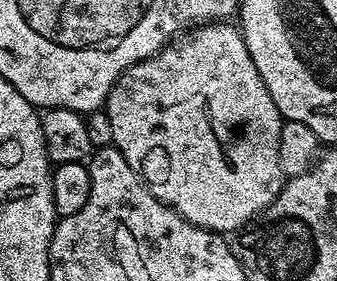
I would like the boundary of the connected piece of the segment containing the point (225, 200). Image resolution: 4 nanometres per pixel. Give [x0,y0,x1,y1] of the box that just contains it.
[106,23,286,235]

